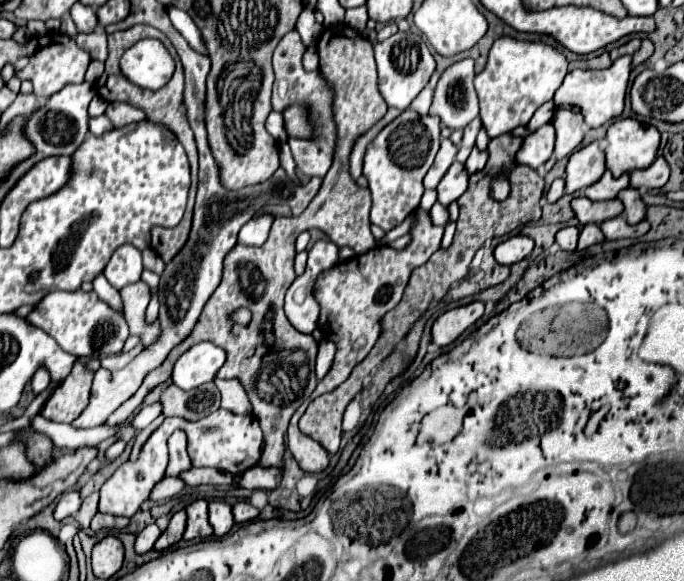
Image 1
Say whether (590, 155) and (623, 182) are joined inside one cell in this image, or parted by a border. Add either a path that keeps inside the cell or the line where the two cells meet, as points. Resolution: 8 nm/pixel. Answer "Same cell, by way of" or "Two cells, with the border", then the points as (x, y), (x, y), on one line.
Two cells, with the border (582, 191), (585, 188), (589, 188), (590, 185), (595, 184), (595, 182), (601, 180), (603, 174), (606, 171)

